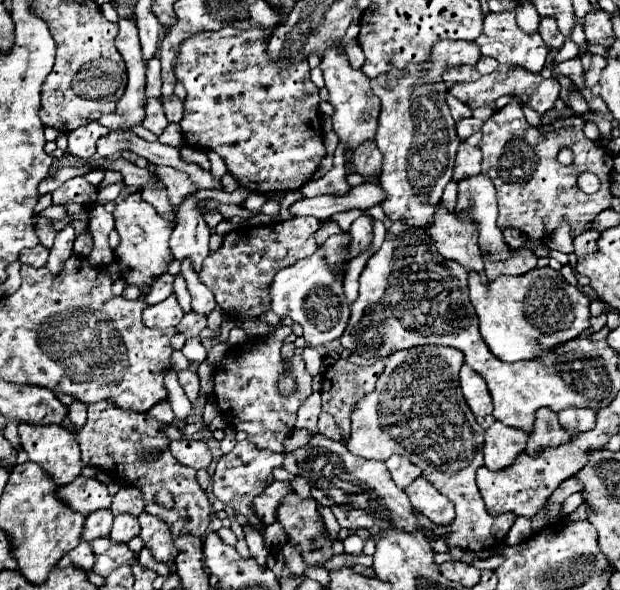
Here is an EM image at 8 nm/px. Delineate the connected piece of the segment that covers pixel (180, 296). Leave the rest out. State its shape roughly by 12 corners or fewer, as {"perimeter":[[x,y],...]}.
{"perimeter":[[175,275],[174,293],[185,314],[191,296],[182,275]]}

